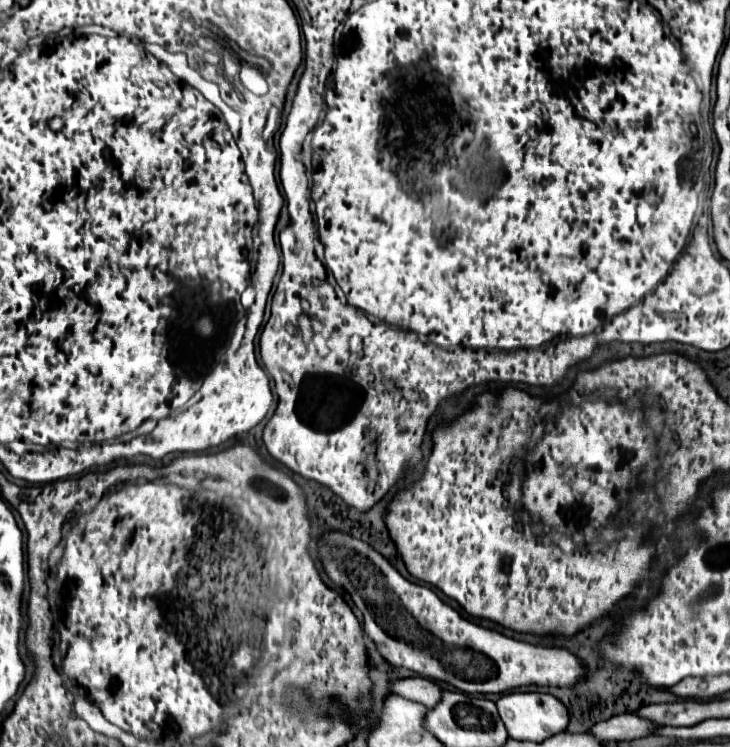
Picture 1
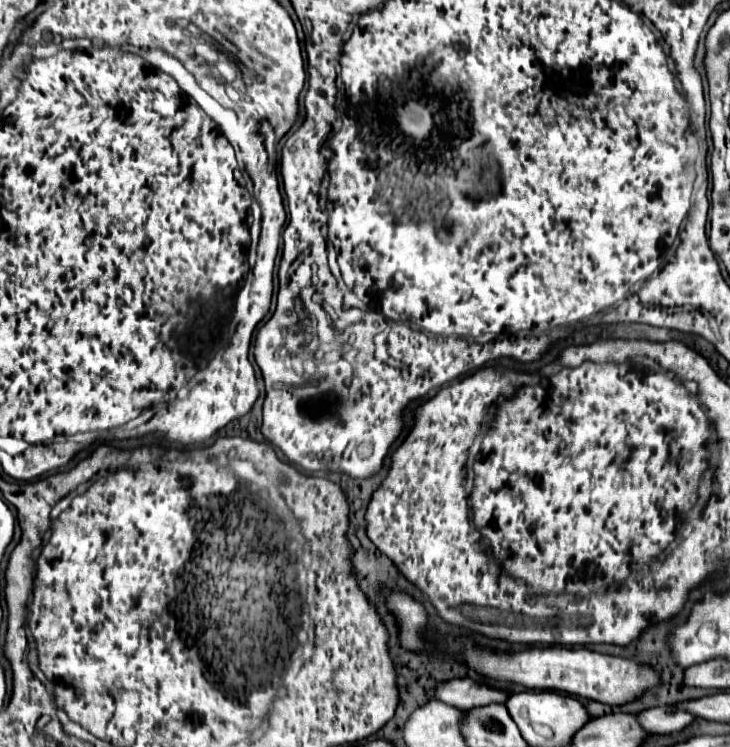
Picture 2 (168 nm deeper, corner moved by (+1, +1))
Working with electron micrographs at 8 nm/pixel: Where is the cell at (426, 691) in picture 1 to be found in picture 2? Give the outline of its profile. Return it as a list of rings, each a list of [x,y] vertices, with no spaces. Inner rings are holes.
[[[451,679],[435,687],[435,699],[457,709],[471,709],[487,703],[505,703],[507,693],[479,685],[473,679]]]

